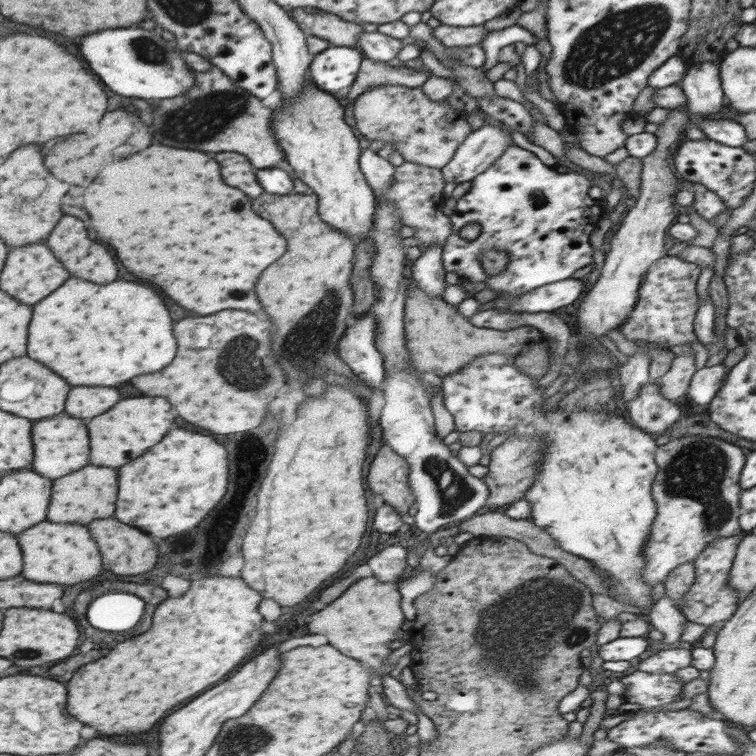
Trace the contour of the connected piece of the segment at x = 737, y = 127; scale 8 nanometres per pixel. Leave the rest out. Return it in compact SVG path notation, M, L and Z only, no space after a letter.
M706 117L705 119L698 119L697 122L708 139L726 146L742 147L748 141L744 127L732 119Z

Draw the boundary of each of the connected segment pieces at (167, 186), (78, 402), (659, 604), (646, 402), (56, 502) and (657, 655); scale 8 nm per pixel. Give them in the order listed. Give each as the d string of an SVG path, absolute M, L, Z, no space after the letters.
M150 146L132 154L104 170L86 192L86 212L98 232L98 238L112 246L112 254L120 258L124 268L134 276L162 288L178 306L200 316L214 314L226 308L258 312L262 310L254 286L262 270L276 262L286 252L284 236L264 218L252 212L250 198L226 186L220 178L220 166L214 158L198 150L180 150L168 146Z
M76 386L72 388L72 398L68 398L68 414L72 414L72 418L86 420L104 414L116 402L120 402L120 394L116 388Z
M666 592L662 598L654 602L646 621L650 624L651 628L662 632L662 644L672 644L681 640L687 618Z
M648 381L636 398L627 402L627 412L635 426L658 434L666 430L679 419L680 407L671 400L665 399L655 381Z
M86 466L68 478L56 482L56 494L51 494L52 522L71 522L71 524L90 524L96 518L110 518L116 508L118 496L118 474L112 468Z
M677 647L676 649L659 649L638 662L638 669L648 674L674 674L680 668L690 666L692 662L691 650Z

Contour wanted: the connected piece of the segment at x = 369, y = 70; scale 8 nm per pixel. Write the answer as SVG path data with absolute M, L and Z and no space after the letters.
M363 54L363 61L361 62L357 79L345 91L341 102L346 102L348 105L353 104L360 93L378 85L400 85L418 88L432 75L432 71L426 67L420 69L392 67L386 65L385 62L367 58Z

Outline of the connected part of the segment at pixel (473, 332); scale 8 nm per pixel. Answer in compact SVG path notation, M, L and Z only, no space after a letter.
M414 278L410 279L405 301L404 334L405 347L412 353L414 369L422 372L426 379L435 377L441 380L468 367L482 355L504 354L516 358L526 342L540 338L540 330L525 324L508 331L476 327L458 312L457 305L446 303L442 297L428 297L418 289Z

